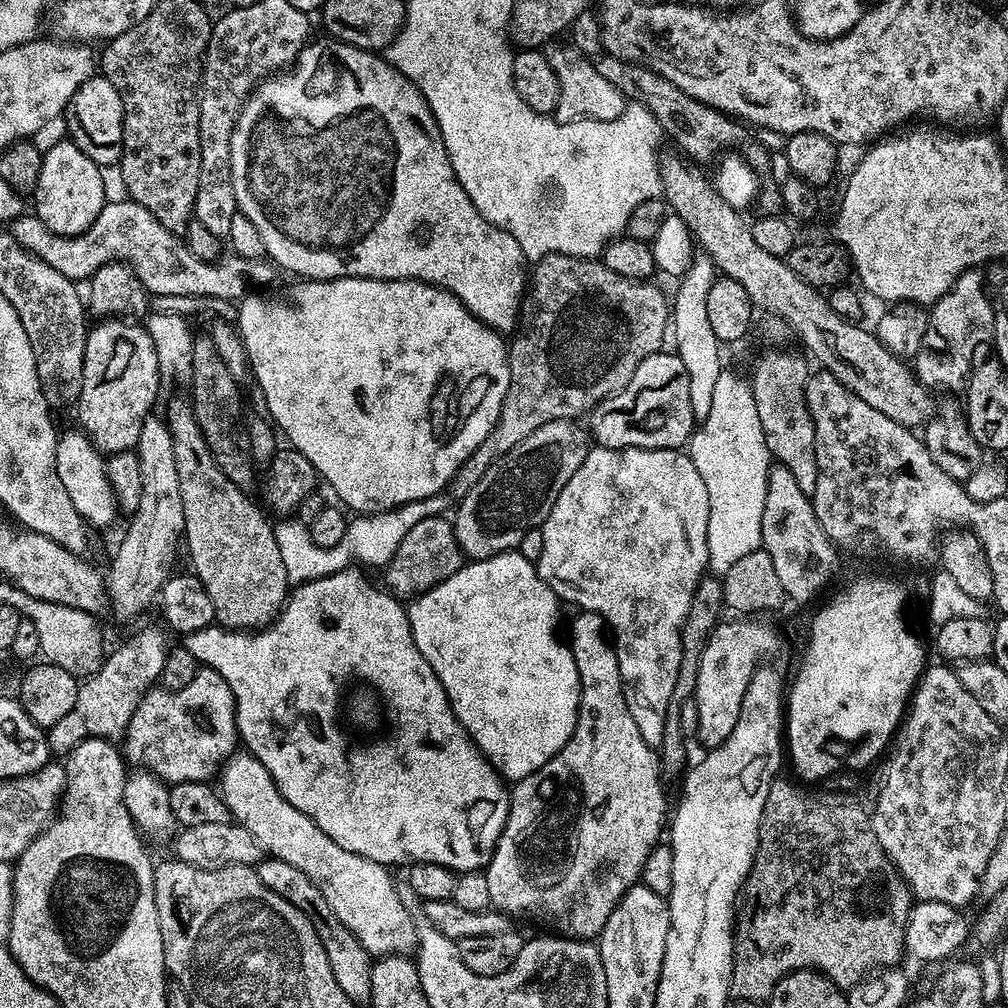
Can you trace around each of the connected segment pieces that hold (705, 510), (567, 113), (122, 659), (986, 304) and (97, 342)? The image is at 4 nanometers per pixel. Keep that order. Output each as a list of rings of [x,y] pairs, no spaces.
[[[593,447],[586,454],[582,466],[574,470],[574,478],[562,486],[562,494],[558,494],[558,502],[544,519],[540,536],[540,561],[534,564],[535,575],[547,582],[549,592],[556,593],[561,601],[569,600],[577,604],[577,609],[596,612],[610,629],[611,639],[616,645],[618,654],[618,670],[624,683],[624,697],[630,706],[630,714],[634,714],[634,722],[647,744],[659,749],[664,737],[664,727],[668,721],[670,694],[674,694],[674,682],[678,682],[678,666],[682,662],[682,626],[686,622],[686,614],[690,610],[690,602],[694,592],[698,590],[698,582],[704,579],[708,568],[708,519],[710,518],[710,494],[706,494],[706,482],[702,482],[702,474],[694,466],[691,455],[674,448],[602,448]]]
[[[557,38],[549,40],[544,45],[542,51],[550,66],[554,69],[554,74],[558,74],[558,106],[556,107],[554,118],[560,124],[569,124],[575,120],[613,120],[624,112],[626,107],[626,97],[618,90],[618,86],[613,86],[598,74],[595,63],[589,57],[584,56],[570,42],[563,44],[563,39]]]
[[[144,628],[129,644],[124,644],[121,648],[114,649],[113,652],[109,651],[105,655],[98,672],[87,677],[80,684],[78,699],[74,702],[74,707],[53,728],[47,729],[46,732],[48,747],[55,755],[56,752],[60,755],[57,757],[67,757],[68,753],[74,751],[84,740],[110,740],[116,742],[123,737],[138,702],[144,697],[145,692],[159,681],[156,679],[163,674],[164,667],[168,664],[168,640],[164,637],[165,629],[160,628]]]
[[[976,266],[959,273],[954,286],[946,294],[936,297],[936,303],[931,305],[927,315],[925,337],[914,357],[916,379],[929,390],[963,389],[968,373],[972,370],[974,350],[978,350],[980,344],[989,343],[994,330],[994,314],[989,293],[986,291],[985,273]]]
[[[104,318],[97,324],[86,342],[79,427],[105,454],[131,452],[142,434],[142,422],[153,411],[162,369],[147,327],[124,318]]]

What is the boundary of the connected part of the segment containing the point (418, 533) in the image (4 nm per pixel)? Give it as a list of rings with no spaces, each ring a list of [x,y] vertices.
[[[444,514],[422,518],[422,522],[418,522],[418,526],[414,526],[406,538],[402,538],[402,546],[398,546],[394,558],[383,569],[383,583],[393,597],[415,598],[446,582],[446,578],[463,568],[465,563],[466,557],[456,537],[455,523]]]

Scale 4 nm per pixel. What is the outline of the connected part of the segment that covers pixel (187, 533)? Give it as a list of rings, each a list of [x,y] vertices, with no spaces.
[[[191,399],[172,401],[168,406],[166,419],[170,434],[174,438],[174,463],[178,466],[178,482],[182,489],[184,511],[182,536],[186,544],[188,540],[188,556],[192,559],[191,571],[202,582],[202,586],[206,586],[206,594],[210,594],[210,602],[214,602],[216,620],[225,629],[267,628],[280,615],[290,596],[286,566],[282,566],[282,554],[278,554],[273,521],[268,521],[264,517],[265,509],[259,503],[256,505],[251,500],[253,497],[240,490],[219,468],[196,421]]]

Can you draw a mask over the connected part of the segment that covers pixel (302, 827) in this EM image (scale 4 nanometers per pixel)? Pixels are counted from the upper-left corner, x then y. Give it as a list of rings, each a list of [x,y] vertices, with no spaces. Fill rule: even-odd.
[[[247,750],[229,756],[227,764],[218,773],[218,791],[232,811],[232,820],[250,830],[261,849],[271,857],[298,866],[322,895],[334,906],[334,914],[342,918],[346,930],[362,942],[374,958],[381,956],[408,956],[416,951],[416,925],[413,913],[402,902],[398,884],[392,881],[387,867],[365,856],[342,850],[302,810],[290,806],[278,790],[274,778]]]

